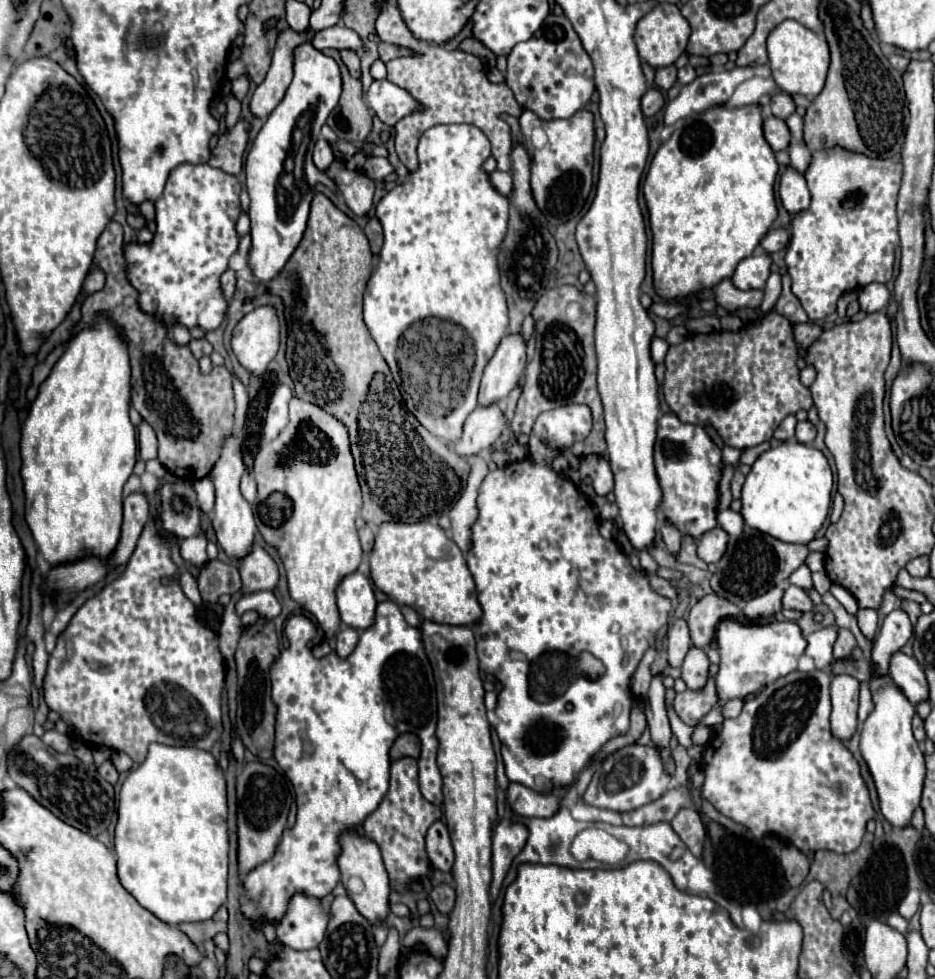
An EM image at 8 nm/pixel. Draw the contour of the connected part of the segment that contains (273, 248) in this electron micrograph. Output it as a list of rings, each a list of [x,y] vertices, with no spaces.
[[[310,43],[300,45],[294,53],[294,79],[292,79],[284,99],[268,115],[264,127],[260,129],[260,133],[246,157],[246,189],[250,195],[248,217],[250,217],[250,227],[252,227],[250,229],[252,247],[250,247],[248,267],[260,283],[266,283],[280,273],[280,269],[286,265],[288,257],[294,253],[294,249],[300,243],[300,237],[306,229],[310,201],[316,193],[316,183],[320,181],[320,175],[322,175],[322,171],[318,171],[316,165],[312,163],[312,149],[320,137],[322,125],[326,123],[330,111],[336,107],[338,97],[340,97],[340,67],[338,67],[338,63],[330,55],[324,55],[322,51],[314,49]]]

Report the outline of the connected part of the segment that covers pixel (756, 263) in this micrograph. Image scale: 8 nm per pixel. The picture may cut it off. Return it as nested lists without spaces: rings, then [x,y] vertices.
[[[766,253],[760,255],[750,255],[746,259],[742,259],[732,275],[732,283],[738,289],[764,289],[766,279],[770,275],[770,265],[772,259]]]

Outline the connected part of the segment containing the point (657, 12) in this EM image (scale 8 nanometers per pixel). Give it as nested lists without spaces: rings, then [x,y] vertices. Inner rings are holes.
[[[660,1],[656,7],[652,7],[652,11],[646,13],[638,21],[636,33],[634,33],[634,41],[636,41],[640,57],[654,69],[672,65],[684,53],[688,37],[690,37],[688,21],[682,17],[682,13],[680,13],[680,9],[676,5],[670,5],[666,1]]]

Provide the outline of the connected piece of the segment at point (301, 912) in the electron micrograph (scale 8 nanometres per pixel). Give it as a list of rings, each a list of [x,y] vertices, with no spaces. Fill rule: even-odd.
[[[296,895],[288,905],[288,913],[276,927],[278,939],[292,949],[314,949],[324,937],[328,913],[322,909],[320,899]]]

